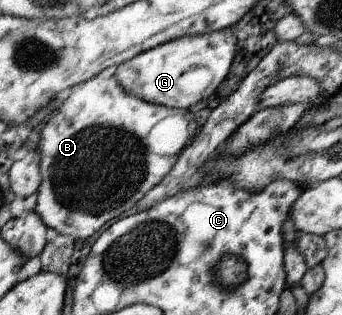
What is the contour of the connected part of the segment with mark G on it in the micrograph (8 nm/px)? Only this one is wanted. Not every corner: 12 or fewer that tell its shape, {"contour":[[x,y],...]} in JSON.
{"contour":[[228,30],[186,35],[115,74],[128,94],[190,108],[226,80]]}

